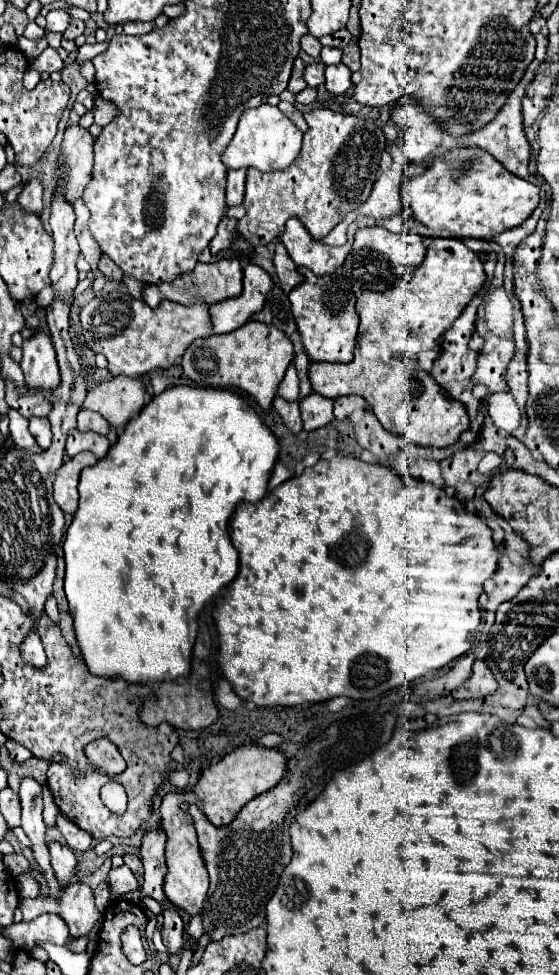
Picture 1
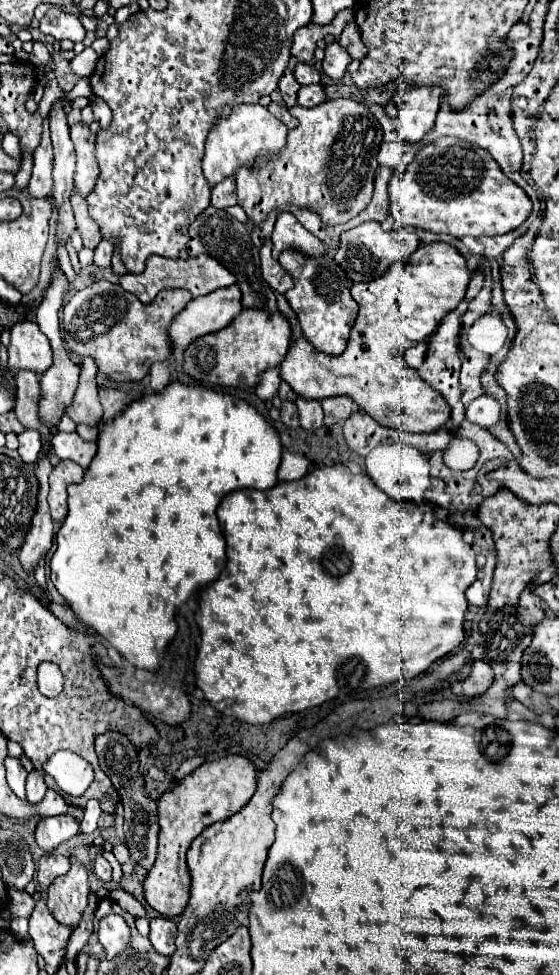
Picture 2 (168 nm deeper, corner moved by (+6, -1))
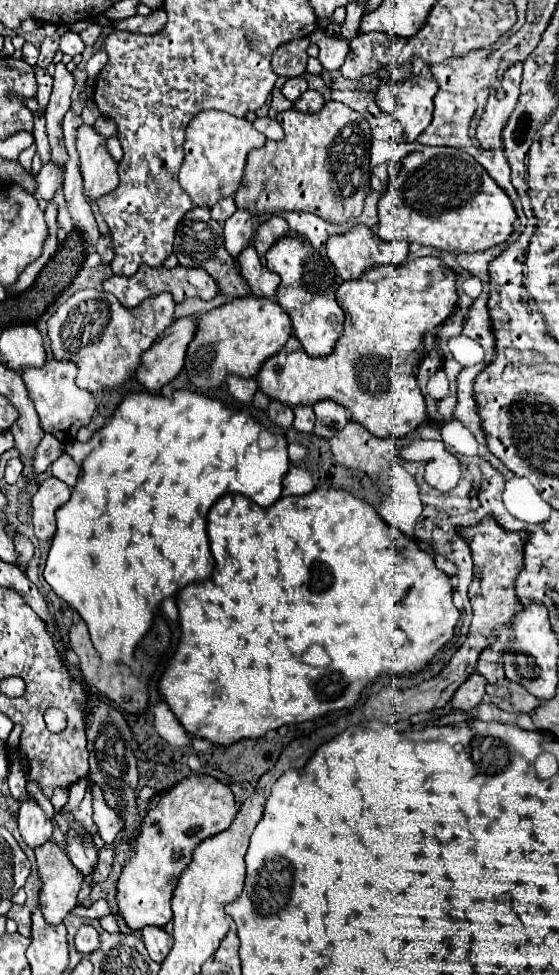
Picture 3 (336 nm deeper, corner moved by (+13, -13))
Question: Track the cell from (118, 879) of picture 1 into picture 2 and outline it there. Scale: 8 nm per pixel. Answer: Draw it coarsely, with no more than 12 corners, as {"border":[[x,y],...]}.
{"border":[[101,855],[93,861],[99,879],[111,881],[111,865]]}

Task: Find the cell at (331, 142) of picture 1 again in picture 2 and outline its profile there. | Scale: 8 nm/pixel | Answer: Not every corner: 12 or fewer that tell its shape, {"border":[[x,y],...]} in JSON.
{"border":[[369,107],[289,111],[281,153],[235,173],[253,225],[283,205],[329,225],[369,205],[383,137]]}

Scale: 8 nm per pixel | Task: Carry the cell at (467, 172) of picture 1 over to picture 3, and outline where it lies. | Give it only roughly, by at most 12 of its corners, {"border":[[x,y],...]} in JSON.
{"border":[[422,147],[380,197],[384,241],[486,251],[518,219],[452,147]]}

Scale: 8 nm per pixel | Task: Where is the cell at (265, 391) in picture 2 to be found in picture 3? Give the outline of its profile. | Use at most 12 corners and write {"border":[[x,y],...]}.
{"border":[[254,377],[226,379],[228,391],[244,405],[250,405],[258,391]]}

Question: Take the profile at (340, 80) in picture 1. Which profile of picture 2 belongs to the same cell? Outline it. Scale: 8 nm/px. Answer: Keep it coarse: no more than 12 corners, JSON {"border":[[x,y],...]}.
{"border":[[339,43],[325,47],[323,71],[343,79],[351,61]]}

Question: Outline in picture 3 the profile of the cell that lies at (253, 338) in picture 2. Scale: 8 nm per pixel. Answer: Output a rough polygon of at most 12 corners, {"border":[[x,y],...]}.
{"border":[[272,299],[198,319],[186,375],[218,389],[282,351],[290,319]]}

